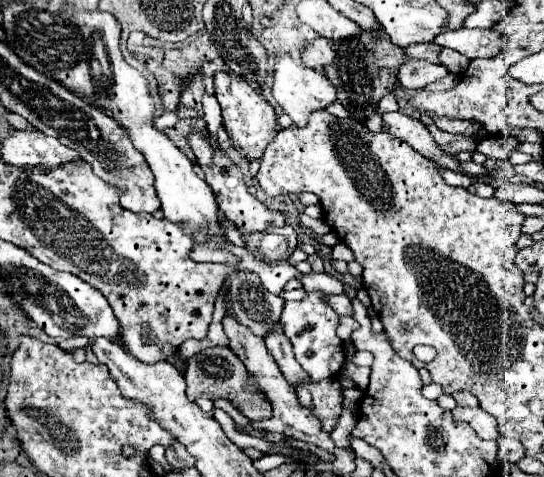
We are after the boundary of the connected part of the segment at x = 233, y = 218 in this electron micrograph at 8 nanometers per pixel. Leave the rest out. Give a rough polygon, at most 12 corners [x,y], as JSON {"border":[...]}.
{"border":[[210,132],[186,136],[218,208],[244,232],[284,226]]}

